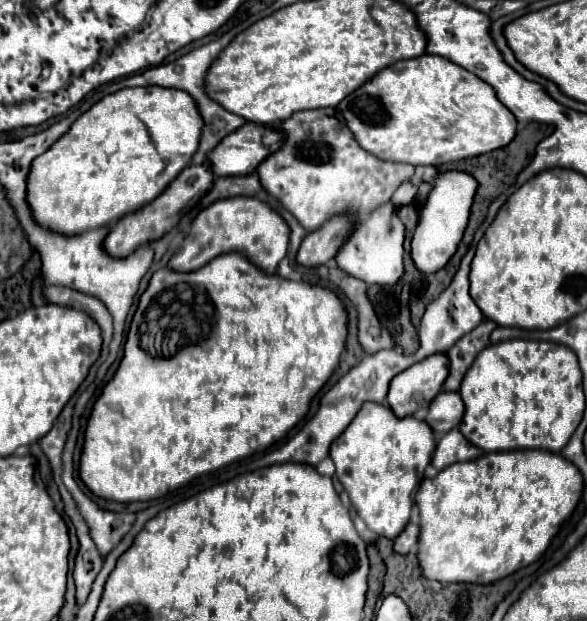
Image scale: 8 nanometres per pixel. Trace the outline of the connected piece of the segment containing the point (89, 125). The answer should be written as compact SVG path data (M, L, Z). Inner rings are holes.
M147 86L123 88L105 96L81 114L45 154L33 160L29 178L25 180L33 218L37 218L45 230L57 230L57 234L81 234L85 230L111 226L121 216L149 204L187 166L197 150L201 126L201 114L193 98L181 90Z

